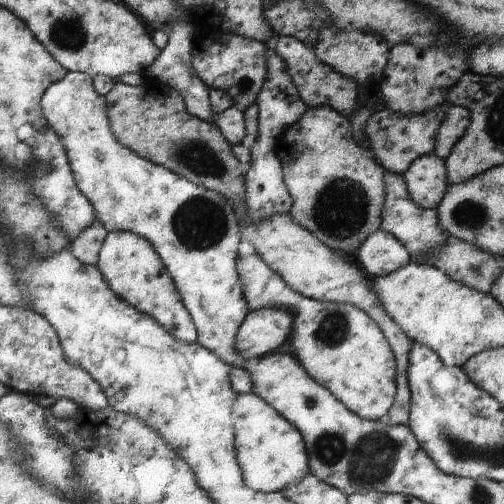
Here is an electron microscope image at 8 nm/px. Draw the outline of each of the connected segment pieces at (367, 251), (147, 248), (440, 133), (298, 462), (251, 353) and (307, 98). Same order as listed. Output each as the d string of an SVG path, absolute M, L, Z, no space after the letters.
M378 230L360 246L356 259L370 278L388 276L411 263L411 255L394 236Z
M110 232L102 242L96 268L102 274L110 288L121 299L137 308L145 315L158 321L174 338L185 343L197 342L197 328L190 313L183 305L181 296L175 287L166 266L152 248L148 240L132 232Z
M448 105L444 120L436 130L433 154L444 160L448 159L458 140L461 140L466 133L468 124L470 124L470 114L466 108Z
M254 393L237 394L234 406L234 444L244 484L261 493L282 492L310 473L302 435L265 400Z
M280 308L250 310L240 325L236 350L247 359L270 354L289 338L292 323L292 316Z
M277 36L272 45L276 54L284 60L286 74L294 82L300 99L307 107L328 106L346 117L356 112L358 88L356 88L356 82L354 80L344 78L338 72L334 72L328 64L320 62L318 56L314 54L312 47L304 44L304 42L300 42L296 38L291 36Z

